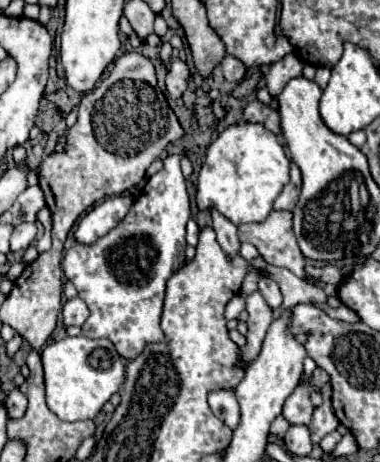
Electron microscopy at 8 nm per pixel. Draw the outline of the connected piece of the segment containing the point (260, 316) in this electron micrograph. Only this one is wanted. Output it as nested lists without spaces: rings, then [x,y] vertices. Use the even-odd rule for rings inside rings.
[[[254,291],[246,297],[246,311],[248,311],[248,333],[246,333],[246,345],[240,347],[240,359],[244,363],[244,367],[248,367],[250,363],[254,363],[258,359],[258,353],[262,349],[262,341],[264,335],[270,327],[270,323],[274,321],[272,317],[272,309],[268,307],[268,303],[264,301],[264,297]]]

